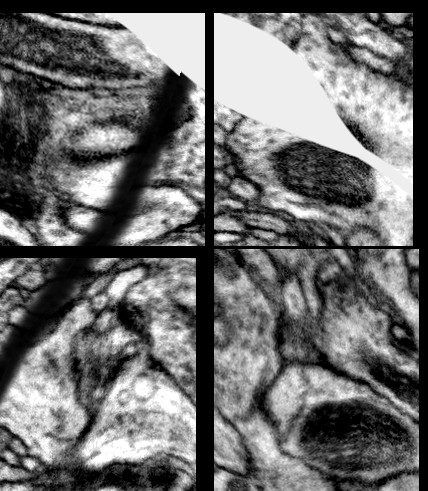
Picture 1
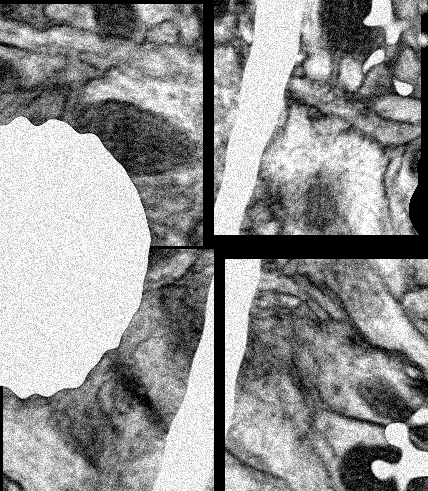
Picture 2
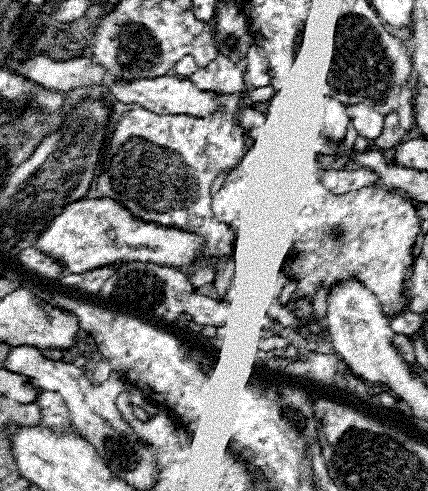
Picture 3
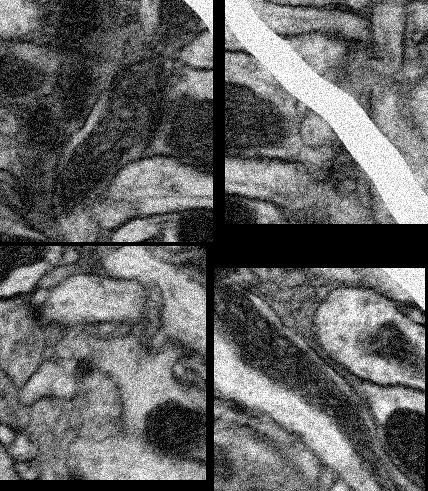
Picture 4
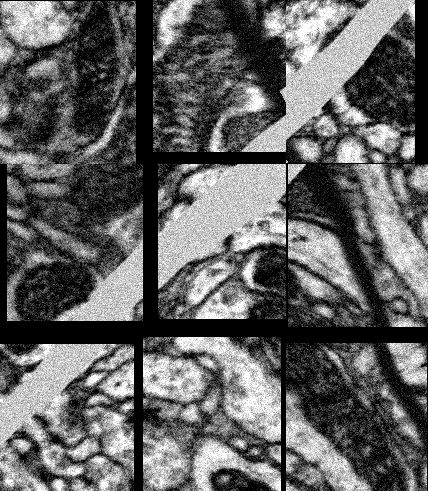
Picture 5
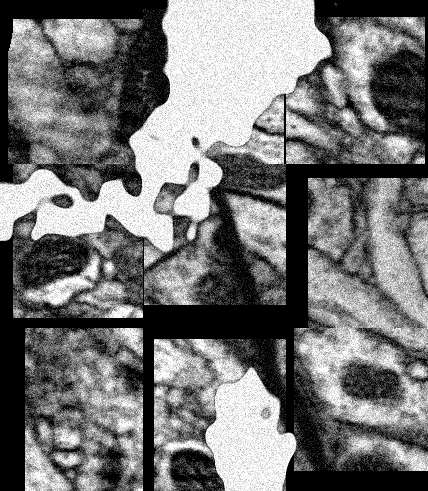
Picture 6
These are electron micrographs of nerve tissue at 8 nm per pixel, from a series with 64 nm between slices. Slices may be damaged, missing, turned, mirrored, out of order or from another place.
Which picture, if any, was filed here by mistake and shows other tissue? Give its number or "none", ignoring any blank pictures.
none

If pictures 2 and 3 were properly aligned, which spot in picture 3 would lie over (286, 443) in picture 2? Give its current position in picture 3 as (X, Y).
(283, 434)

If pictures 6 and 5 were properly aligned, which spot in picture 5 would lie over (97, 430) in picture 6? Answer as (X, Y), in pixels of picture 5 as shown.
(112, 478)

